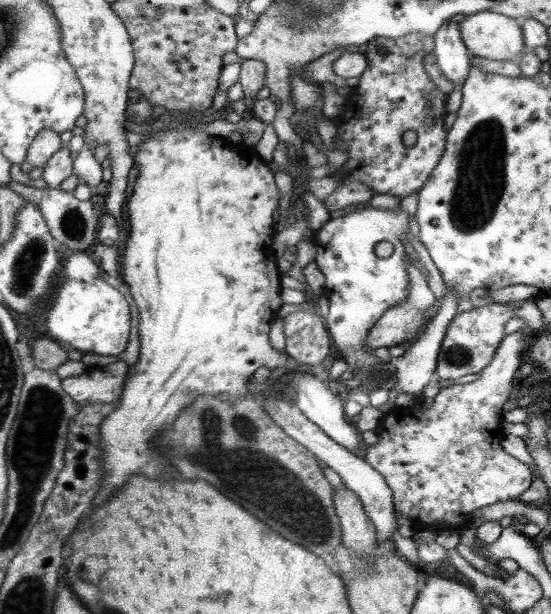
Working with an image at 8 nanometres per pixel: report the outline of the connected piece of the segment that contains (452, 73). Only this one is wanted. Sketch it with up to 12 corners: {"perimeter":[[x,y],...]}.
{"perimeter":[[458,22],[434,34],[436,66],[451,84],[467,80],[471,52]]}

